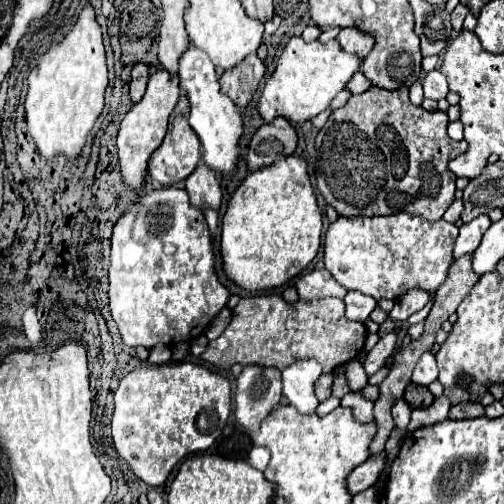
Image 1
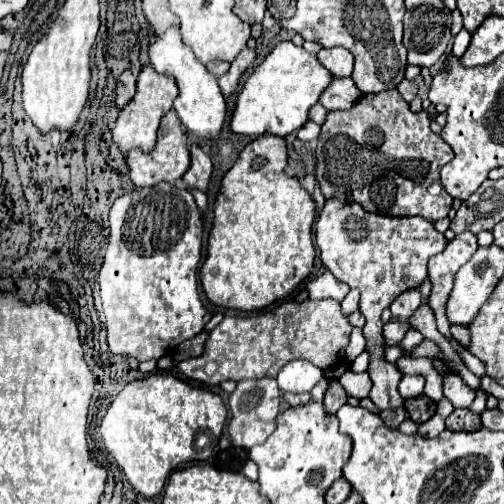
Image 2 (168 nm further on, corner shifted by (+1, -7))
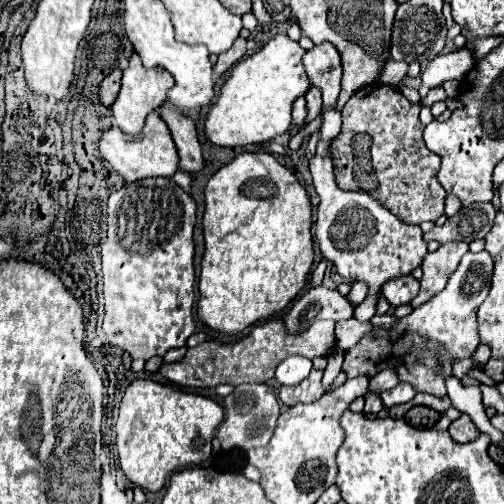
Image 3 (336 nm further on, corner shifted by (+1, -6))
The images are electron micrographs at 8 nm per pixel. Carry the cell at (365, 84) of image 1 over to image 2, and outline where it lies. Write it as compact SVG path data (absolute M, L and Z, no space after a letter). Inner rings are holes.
M336 78L330 86L328 92L324 92L320 104L326 110L340 110L340 108L350 108L362 98L362 92L356 88L352 78Z

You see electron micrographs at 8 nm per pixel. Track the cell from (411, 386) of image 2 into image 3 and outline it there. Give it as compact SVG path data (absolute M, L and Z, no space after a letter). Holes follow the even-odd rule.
M398 383L394 389L384 391L384 393L380 395L380 399L382 399L382 405L384 405L386 409L390 409L390 407L394 407L394 405L402 405L402 403L412 401L414 395L416 395L416 391L412 391L412 387L408 387L406 383Z

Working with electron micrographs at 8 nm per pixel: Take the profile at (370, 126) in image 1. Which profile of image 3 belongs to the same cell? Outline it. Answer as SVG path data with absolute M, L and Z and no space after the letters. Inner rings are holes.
M364 85L356 95L352 95L342 107L342 131L330 147L334 161L336 183L344 191L364 191L376 201L380 201L390 213L394 213L404 223L420 225L422 221L436 221L444 215L446 191L440 187L436 175L440 169L440 157L428 151L422 141L424 125L418 119L420 105L410 103L396 87L390 85Z

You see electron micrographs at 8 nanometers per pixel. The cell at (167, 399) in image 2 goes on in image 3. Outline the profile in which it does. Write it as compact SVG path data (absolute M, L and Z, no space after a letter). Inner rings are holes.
M148 379L132 381L124 391L116 423L116 447L124 475L144 491L160 491L174 471L200 465L210 457L210 441L222 417L222 407L210 397L184 393Z

